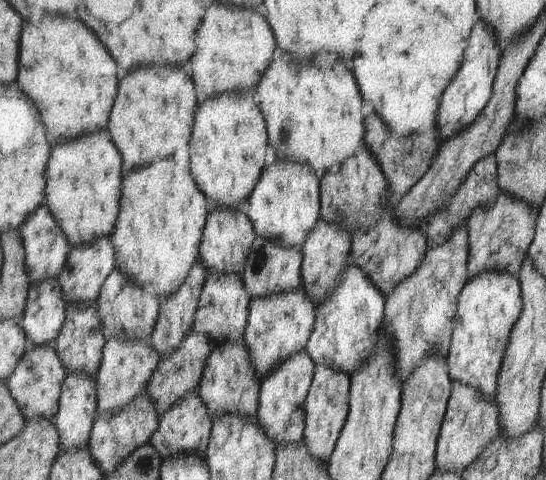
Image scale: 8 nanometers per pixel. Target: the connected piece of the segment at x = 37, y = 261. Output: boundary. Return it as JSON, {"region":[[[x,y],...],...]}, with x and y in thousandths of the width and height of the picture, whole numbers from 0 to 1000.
{"region":[[[84,425],[51,452],[51,460],[40,469],[38,488],[48,519],[48,565],[55,573],[55,590],[62,594],[88,581],[106,581],[125,548],[125,533],[134,515]]]}

